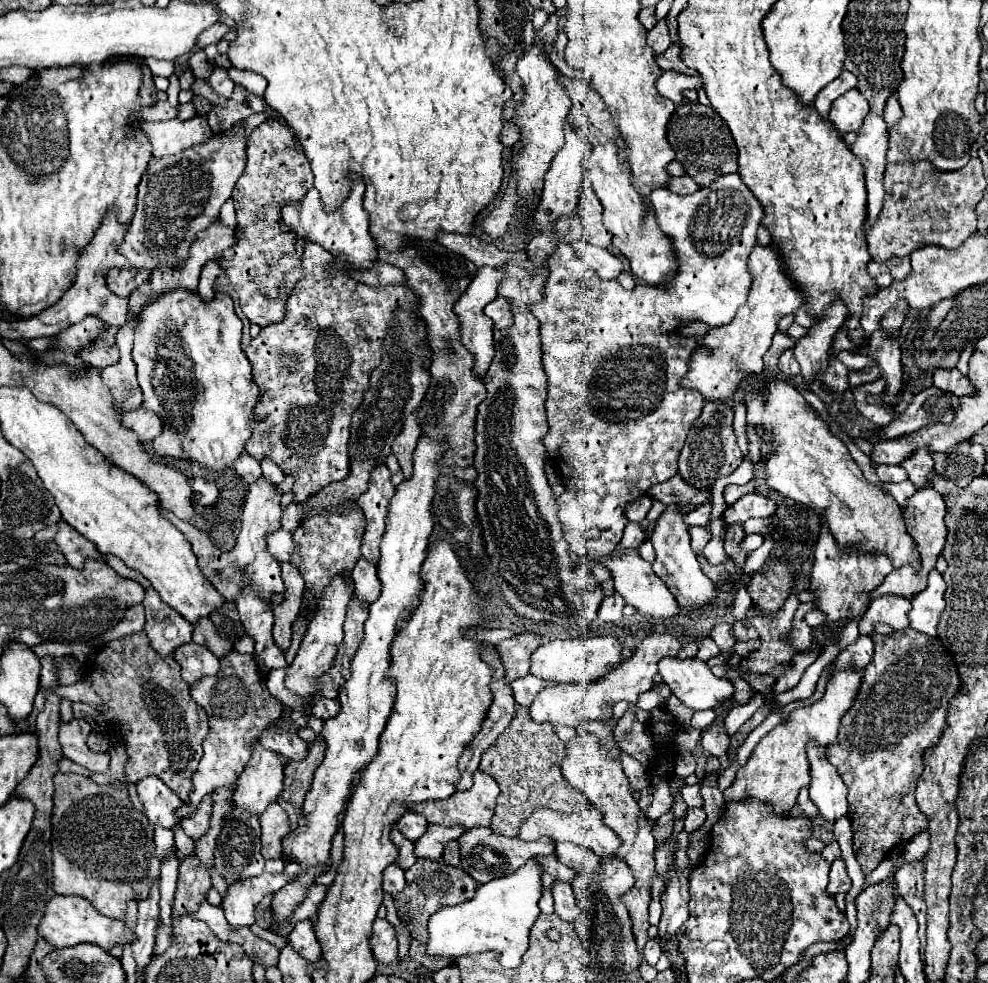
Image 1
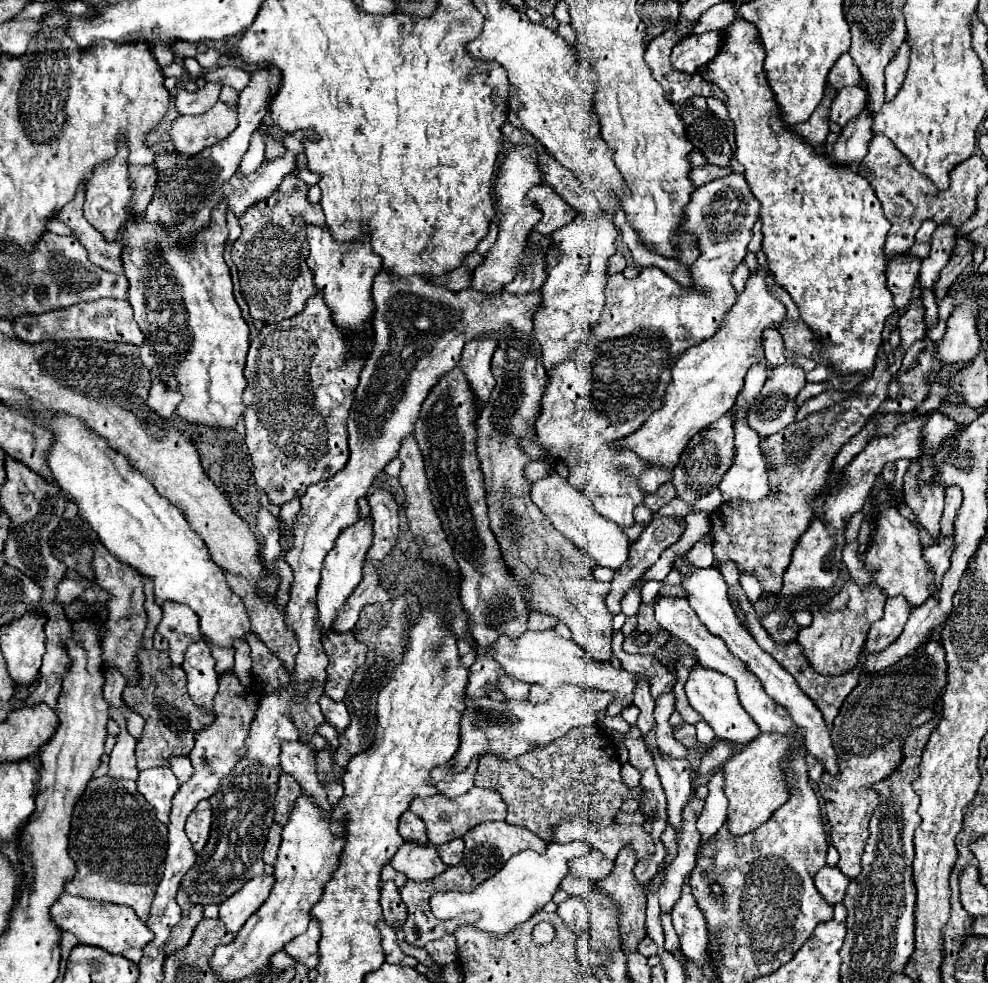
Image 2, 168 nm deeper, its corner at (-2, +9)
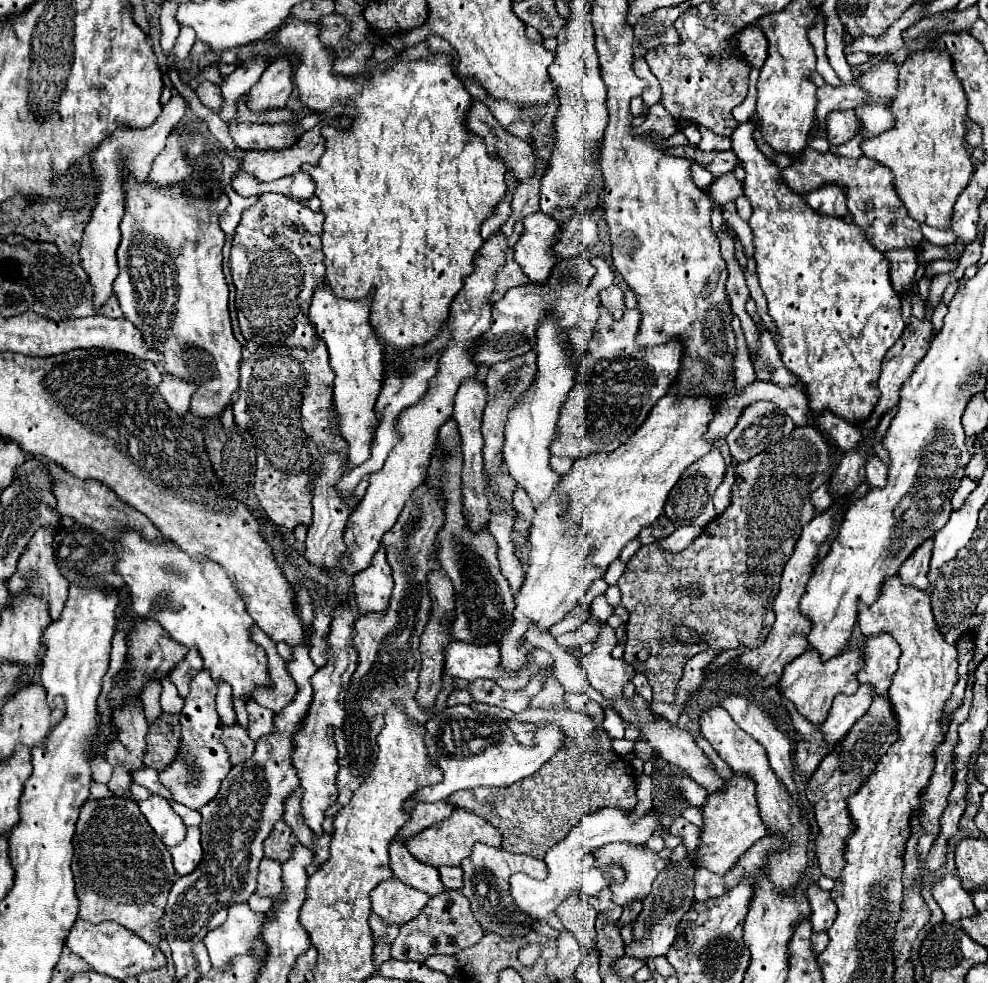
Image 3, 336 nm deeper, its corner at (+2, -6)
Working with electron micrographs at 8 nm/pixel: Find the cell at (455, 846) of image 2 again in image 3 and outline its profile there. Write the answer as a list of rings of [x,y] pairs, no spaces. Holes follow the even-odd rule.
[[[440,867],[440,879],[444,883],[444,889],[462,889],[464,881],[462,881],[462,869],[460,867]]]

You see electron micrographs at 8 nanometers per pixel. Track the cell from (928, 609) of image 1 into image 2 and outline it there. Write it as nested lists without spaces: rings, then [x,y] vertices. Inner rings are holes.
[[[940,536],[936,546],[928,546],[928,548],[924,548],[924,558],[930,562],[932,572],[934,572],[934,578],[936,578],[934,584],[940,584],[942,576],[946,574],[946,570],[948,570],[948,566],[950,566],[952,546],[954,546],[954,544],[952,544],[952,536],[948,536],[948,538]]]

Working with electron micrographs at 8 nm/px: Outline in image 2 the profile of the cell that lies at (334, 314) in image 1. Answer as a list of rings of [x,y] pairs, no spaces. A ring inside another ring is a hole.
[[[320,292],[306,300],[306,306],[300,314],[276,324],[266,324],[250,342],[244,370],[248,380],[248,386],[244,390],[246,446],[254,464],[256,484],[266,490],[272,504],[282,506],[290,500],[302,498],[308,486],[332,478],[348,462],[350,448],[346,436],[346,420],[354,402],[360,368],[364,366],[364,358],[354,356],[352,350],[360,346],[360,336],[350,338],[334,324],[330,308],[324,304]]]

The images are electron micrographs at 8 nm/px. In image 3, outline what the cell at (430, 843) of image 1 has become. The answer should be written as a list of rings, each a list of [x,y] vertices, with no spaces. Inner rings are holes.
[[[394,877],[380,883],[370,893],[372,911],[382,919],[384,925],[408,923],[410,919],[418,917],[418,913],[428,903],[428,899],[430,897],[424,891],[408,887]]]

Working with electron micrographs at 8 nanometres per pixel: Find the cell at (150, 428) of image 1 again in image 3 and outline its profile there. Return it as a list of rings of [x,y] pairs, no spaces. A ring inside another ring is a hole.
[[[168,373],[162,377],[162,383],[158,385],[158,389],[168,401],[170,409],[178,415],[184,415],[190,409],[192,391],[196,391],[192,383],[184,383],[184,379],[176,379],[174,375],[168,375]]]

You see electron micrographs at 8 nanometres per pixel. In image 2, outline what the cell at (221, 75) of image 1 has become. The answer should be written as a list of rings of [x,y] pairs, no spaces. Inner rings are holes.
[[[216,102],[198,116],[178,116],[168,136],[178,152],[198,154],[200,150],[224,140],[236,128],[236,106]]]

